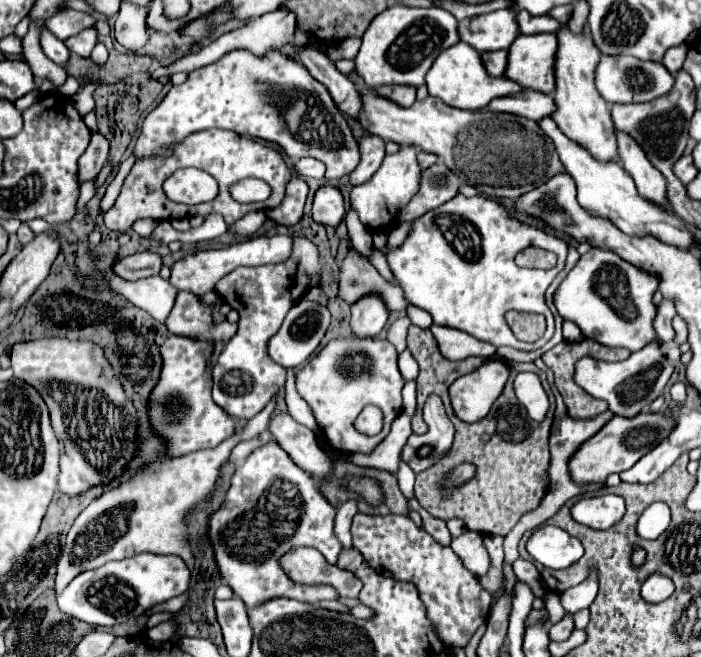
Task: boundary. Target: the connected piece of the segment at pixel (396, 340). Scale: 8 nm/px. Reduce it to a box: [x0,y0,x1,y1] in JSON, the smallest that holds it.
[388,316,410,352]

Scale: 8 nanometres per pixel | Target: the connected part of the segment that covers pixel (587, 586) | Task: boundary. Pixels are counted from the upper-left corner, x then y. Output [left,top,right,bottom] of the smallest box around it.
[560,578,598,614]

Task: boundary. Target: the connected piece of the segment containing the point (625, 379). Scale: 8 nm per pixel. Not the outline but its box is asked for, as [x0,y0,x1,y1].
[574,340,674,416]

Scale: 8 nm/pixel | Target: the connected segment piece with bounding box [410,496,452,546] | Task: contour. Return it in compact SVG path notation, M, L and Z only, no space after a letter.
M416 496L410 498L410 508L416 510L416 512L422 516L424 530L426 530L438 544L442 544L442 546L450 546L450 544L452 544L452 536L450 536L450 532L448 532L448 528L446 528L446 522L442 522L442 520L438 520L438 518L430 516L430 512L426 512L426 510L418 504Z

